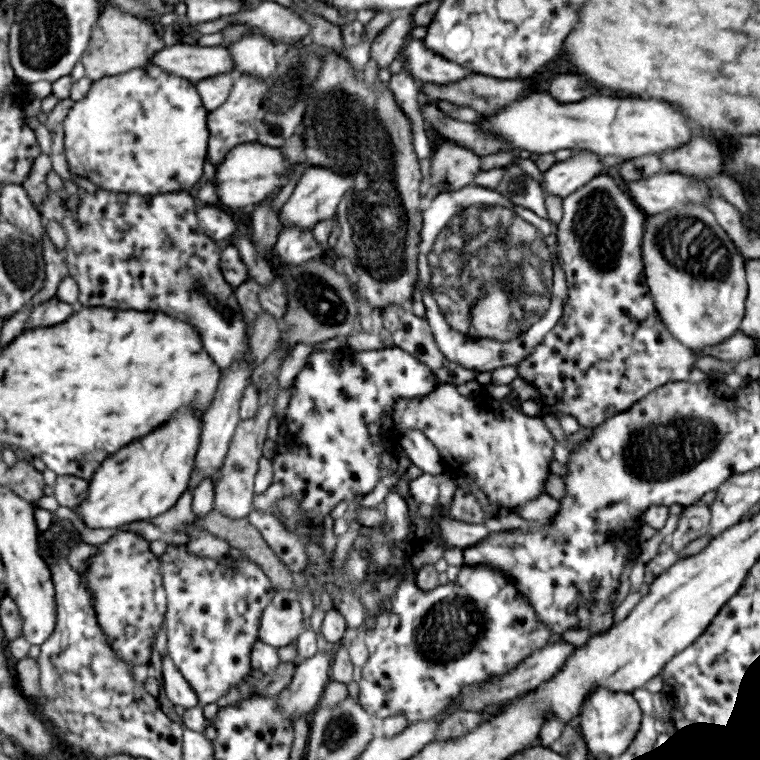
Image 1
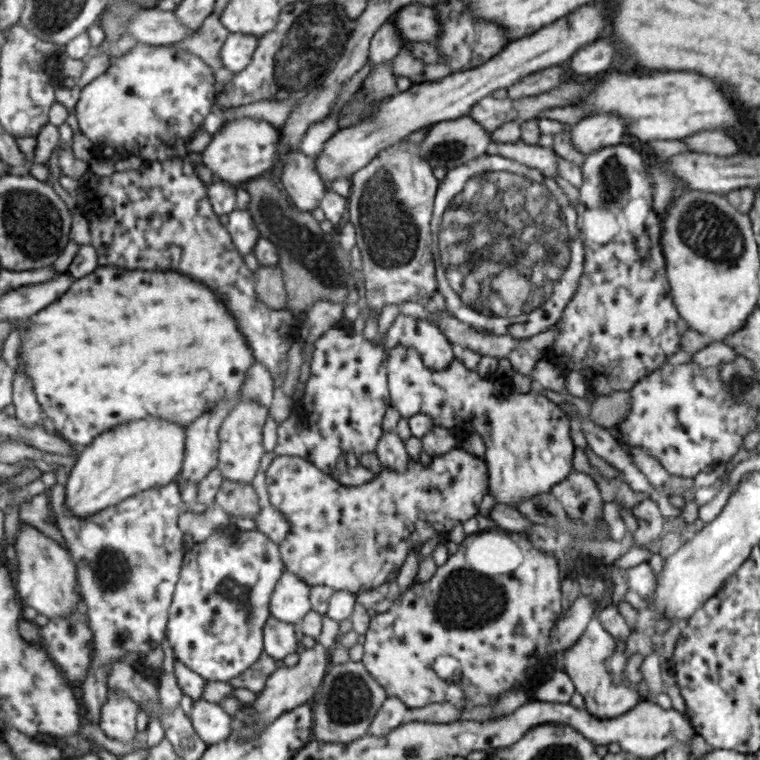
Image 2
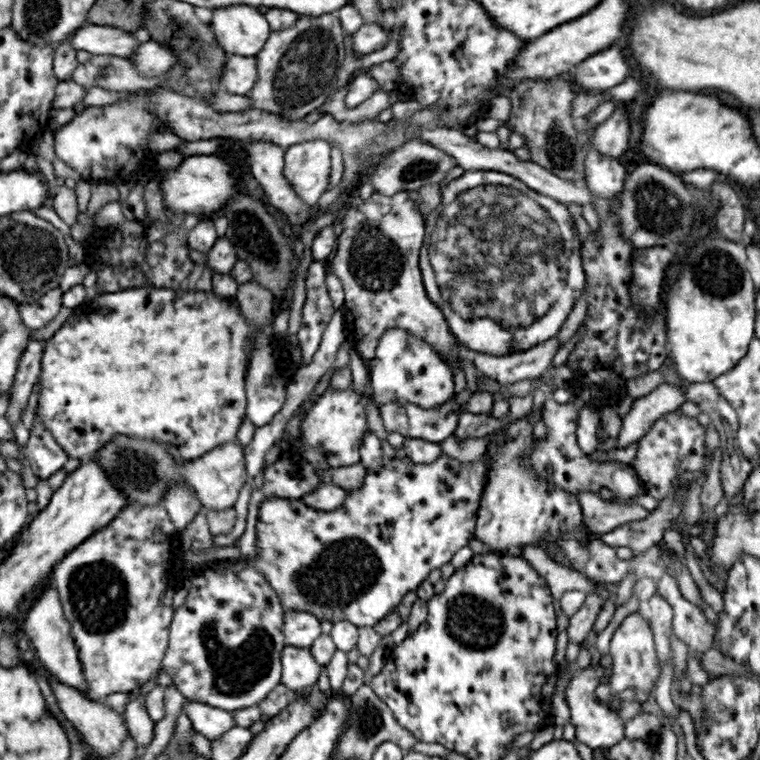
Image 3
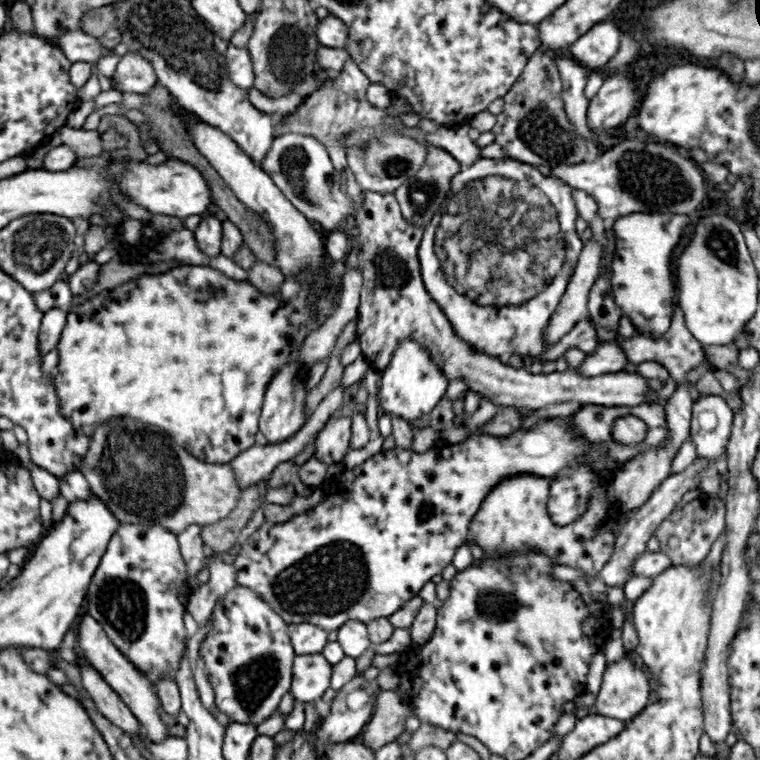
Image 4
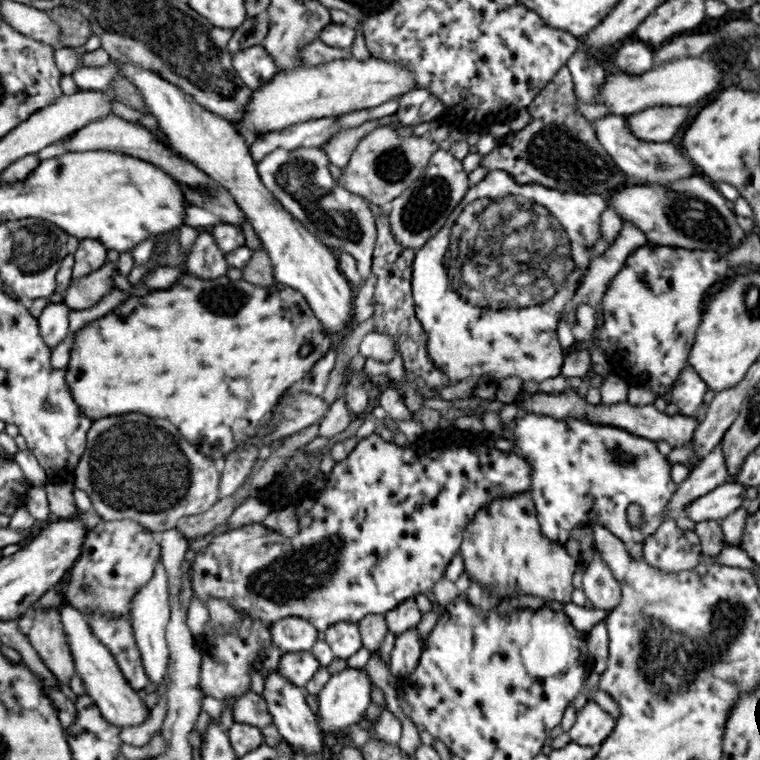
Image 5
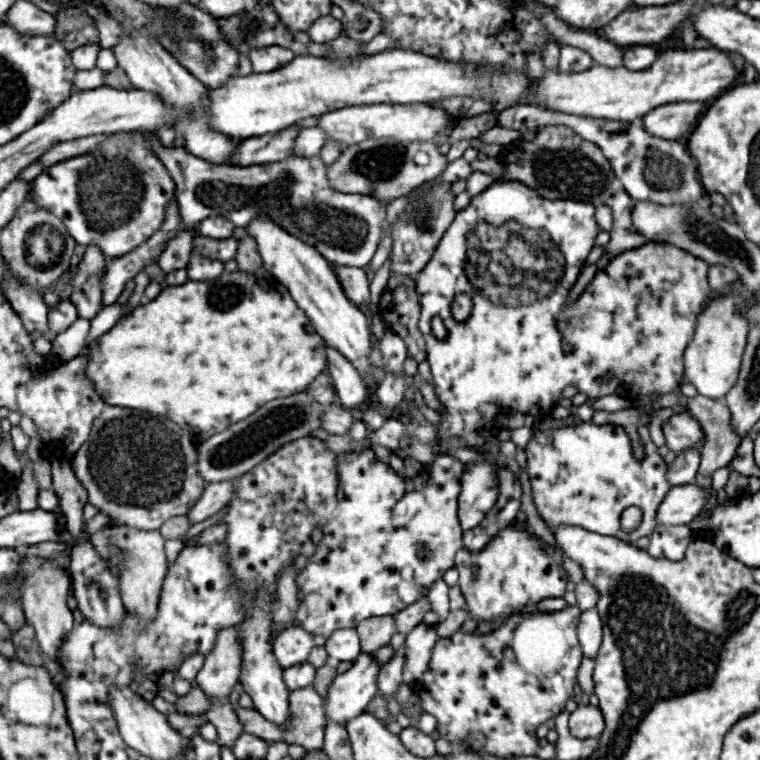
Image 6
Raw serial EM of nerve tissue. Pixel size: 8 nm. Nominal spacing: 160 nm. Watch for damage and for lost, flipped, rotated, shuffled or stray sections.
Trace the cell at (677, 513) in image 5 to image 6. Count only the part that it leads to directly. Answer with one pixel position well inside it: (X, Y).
(720, 444)

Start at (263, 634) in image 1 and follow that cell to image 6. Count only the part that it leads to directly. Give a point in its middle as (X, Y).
(291, 647)

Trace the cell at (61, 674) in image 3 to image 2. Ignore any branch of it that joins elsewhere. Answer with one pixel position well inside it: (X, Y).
(49, 581)

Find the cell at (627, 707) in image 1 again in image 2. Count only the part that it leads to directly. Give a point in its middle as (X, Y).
(585, 661)

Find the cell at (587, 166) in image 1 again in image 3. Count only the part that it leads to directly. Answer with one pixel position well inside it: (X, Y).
(609, 139)

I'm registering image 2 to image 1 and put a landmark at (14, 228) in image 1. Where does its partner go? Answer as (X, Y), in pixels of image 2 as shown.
(24, 196)

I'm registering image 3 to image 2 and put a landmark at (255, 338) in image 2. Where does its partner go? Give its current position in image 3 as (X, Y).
(239, 367)

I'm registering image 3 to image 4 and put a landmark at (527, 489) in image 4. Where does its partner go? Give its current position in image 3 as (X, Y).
(520, 507)

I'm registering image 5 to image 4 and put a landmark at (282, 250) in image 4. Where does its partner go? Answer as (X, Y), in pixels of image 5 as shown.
(285, 258)

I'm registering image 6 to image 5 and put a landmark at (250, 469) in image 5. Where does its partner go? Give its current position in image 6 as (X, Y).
(251, 471)

